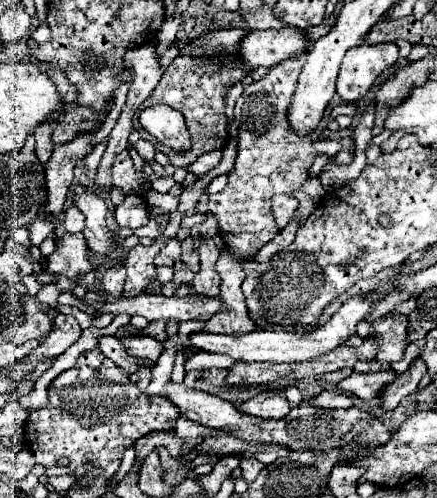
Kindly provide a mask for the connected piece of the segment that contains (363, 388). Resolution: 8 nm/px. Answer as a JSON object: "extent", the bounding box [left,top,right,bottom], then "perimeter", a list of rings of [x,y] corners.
{"extent":[337,370,397,400],"perimeter":[[[383,370],[383,372],[369,372],[369,374],[357,374],[353,372],[349,378],[341,380],[337,384],[339,390],[349,392],[361,400],[373,400],[377,396],[381,396],[381,390],[393,382],[397,378],[397,374],[393,370]]]}

